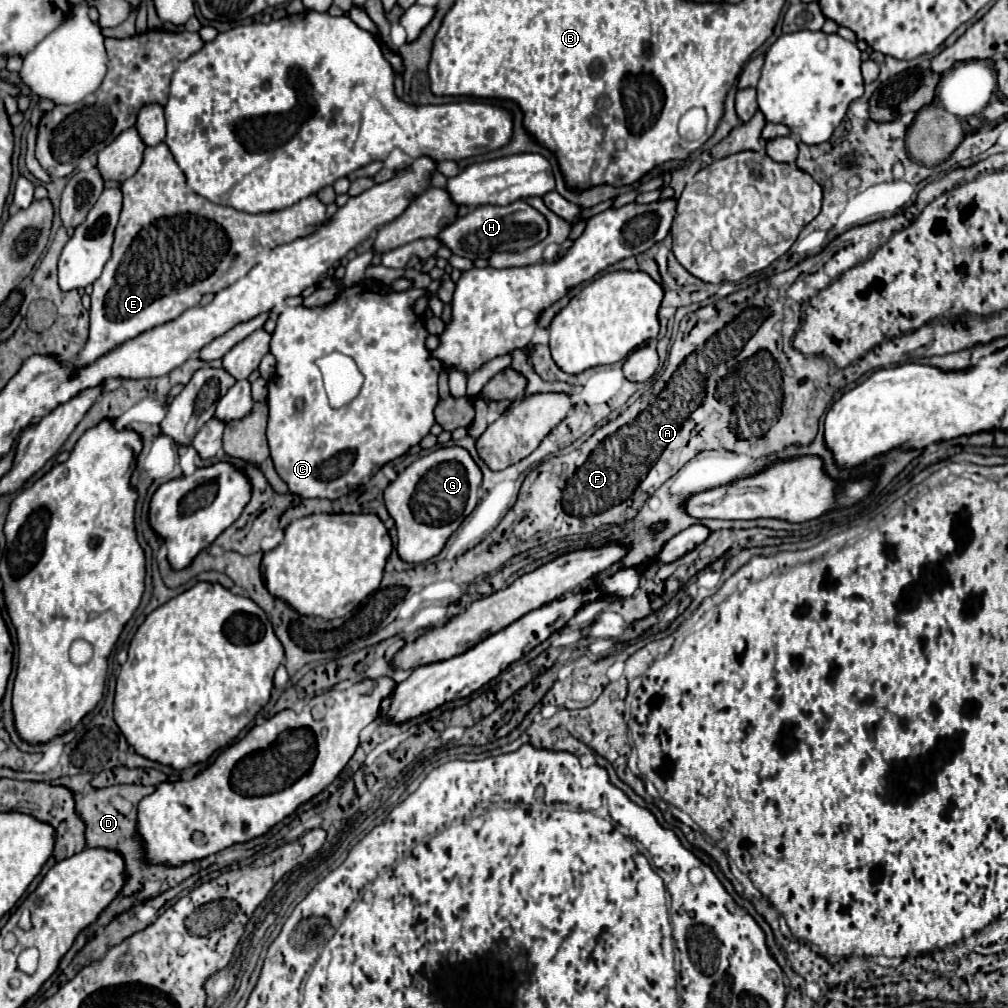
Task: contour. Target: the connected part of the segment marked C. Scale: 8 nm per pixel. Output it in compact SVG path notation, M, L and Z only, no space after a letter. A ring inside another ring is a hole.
M358 283L358 285L352 285L348 289L344 289L330 305L324 305L324 307L314 307L314 309L308 309L308 307L292 307L292 309L286 309L280 313L278 321L276 321L276 331L272 333L272 341L270 341L270 351L272 355L276 357L276 377L272 377L268 381L268 409L270 409L270 417L268 417L268 429L266 429L266 437L268 437L268 447L270 447L270 457L274 461L274 467L276 467L276 473L280 475L280 479L288 485L288 491L302 497L302 499L314 499L314 497L320 497L320 499L338 499L346 493L350 493L352 489L356 489L364 479L372 477L382 465L406 455L410 451L410 447L418 445L422 441L422 437L426 437L430 433L430 427L434 425L434 407L438 403L438 375L442 371L442 363L438 359L432 359L430 357L430 351L426 349L426 329L420 321L420 317L412 311L412 305L418 297L424 295L424 289L408 289L408 291L394 291L390 287L382 287L382 285L376 285L376 283ZM332 351L340 351L344 355L350 355L360 371L364 373L366 381L364 381L364 387L360 391L360 395L346 407L342 409L332 409L330 403L328 403L328 397L326 397L326 391L324 391L324 385L322 385L322 373L320 369L316 369L316 359L326 355L326 353L332 353Z

